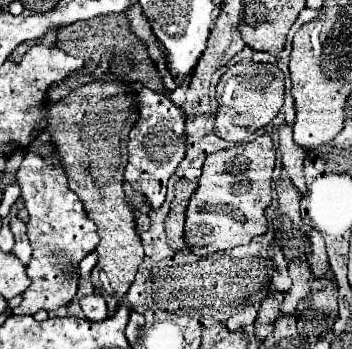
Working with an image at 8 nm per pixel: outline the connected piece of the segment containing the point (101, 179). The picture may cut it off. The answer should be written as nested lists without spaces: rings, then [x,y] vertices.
[[[92,82],[66,98],[48,106],[48,128],[58,158],[66,164],[64,170],[70,178],[70,190],[74,190],[84,202],[86,214],[98,226],[100,244],[96,246],[98,264],[92,270],[94,288],[106,298],[108,310],[118,308],[120,298],[134,282],[134,274],[144,260],[144,248],[136,232],[134,208],[126,202],[122,190],[124,168],[128,162],[128,134],[130,126],[138,120],[138,106],[130,98],[130,86],[126,82]]]

